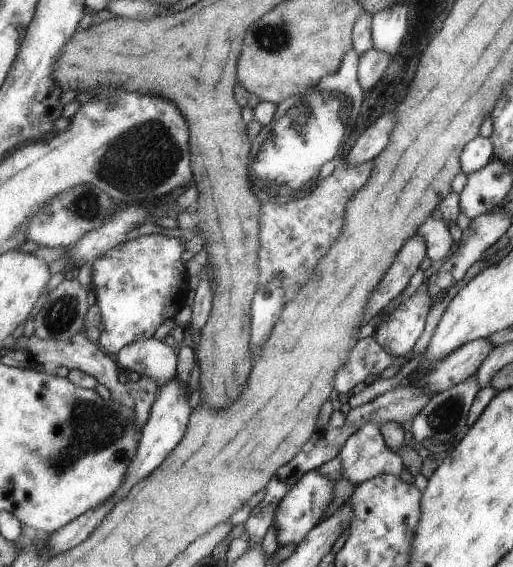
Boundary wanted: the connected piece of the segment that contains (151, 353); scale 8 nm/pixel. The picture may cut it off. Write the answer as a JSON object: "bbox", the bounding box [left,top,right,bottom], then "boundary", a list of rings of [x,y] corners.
{"bbox":[113,336,176,388],"boundary":[[[152,336],[123,346],[113,357],[119,370],[149,376],[158,388],[175,377],[176,355],[163,340],[156,340]]]}

